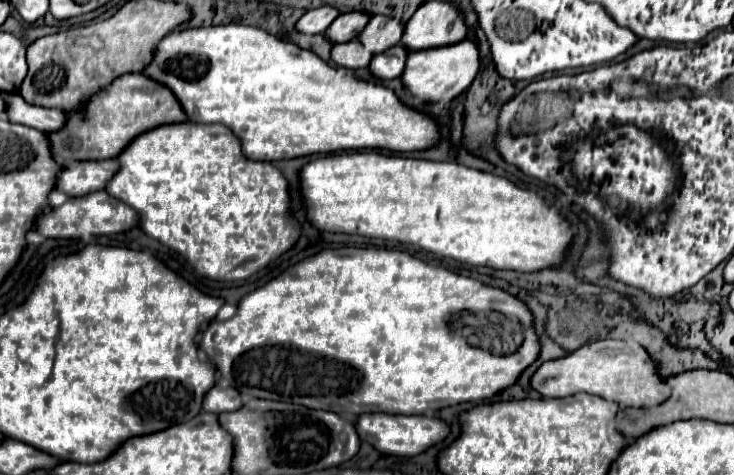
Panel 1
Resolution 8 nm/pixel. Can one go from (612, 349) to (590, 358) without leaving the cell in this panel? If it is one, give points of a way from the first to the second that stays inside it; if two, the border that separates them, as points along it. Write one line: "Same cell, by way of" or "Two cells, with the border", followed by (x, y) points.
Same cell, by way of (601, 355)

